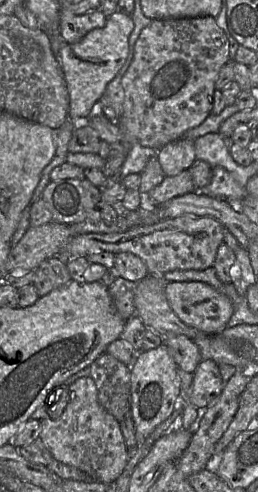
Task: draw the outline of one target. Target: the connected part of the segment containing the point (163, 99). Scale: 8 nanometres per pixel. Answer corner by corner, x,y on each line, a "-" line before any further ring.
212,16
153,20
145,27
136,44
133,60
122,79
125,99
117,122
123,133
123,143
139,143
159,150
199,126
213,107
215,83
221,68
230,60
229,40

